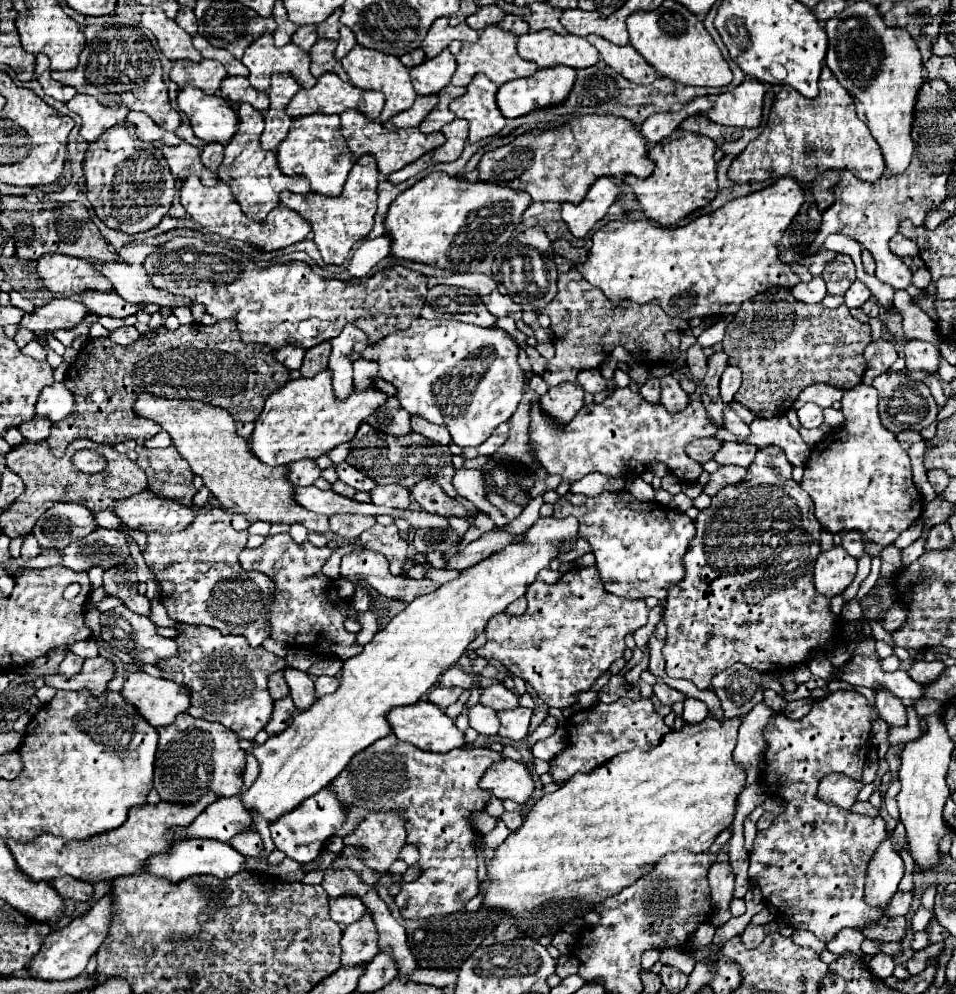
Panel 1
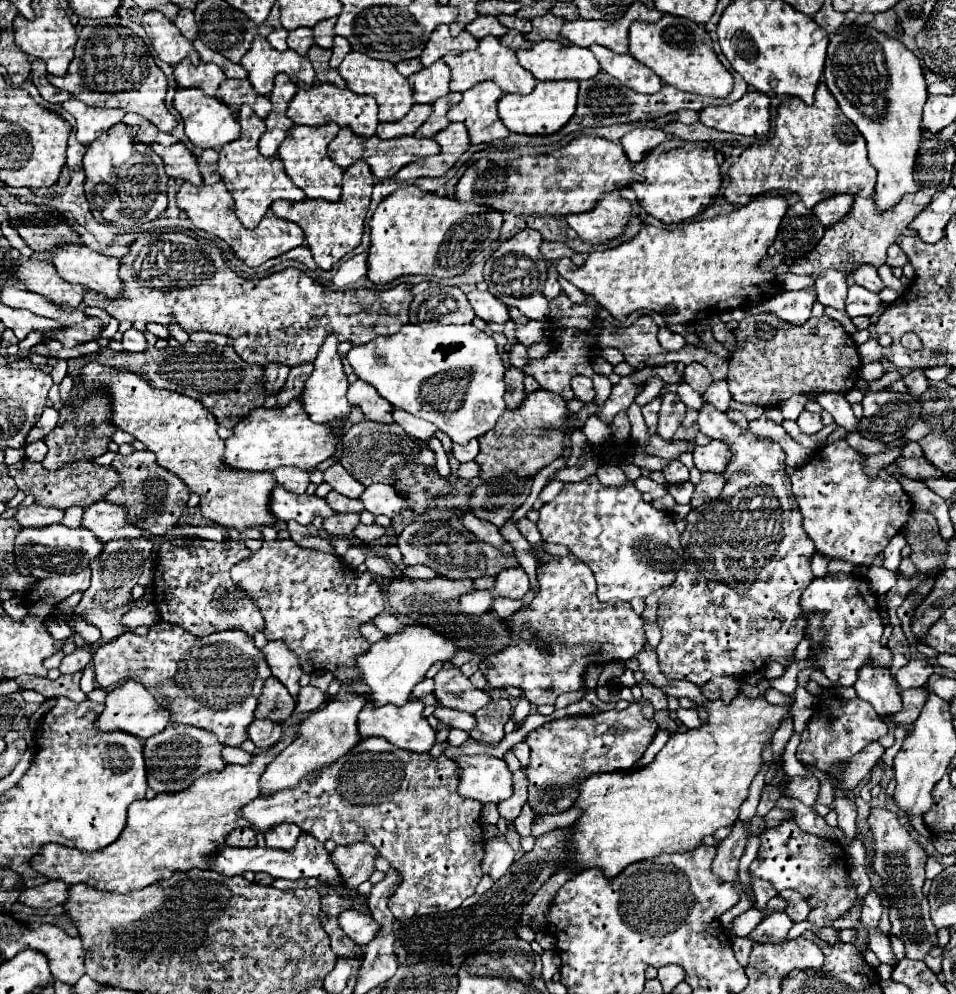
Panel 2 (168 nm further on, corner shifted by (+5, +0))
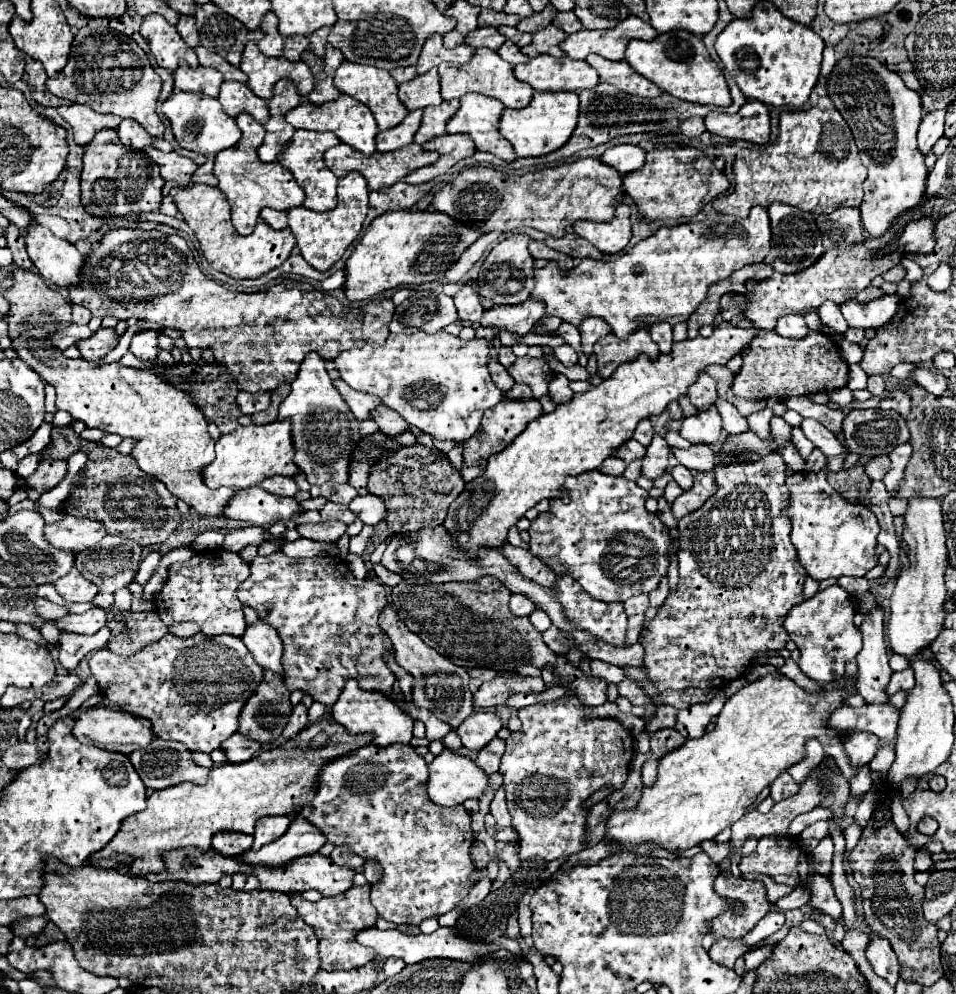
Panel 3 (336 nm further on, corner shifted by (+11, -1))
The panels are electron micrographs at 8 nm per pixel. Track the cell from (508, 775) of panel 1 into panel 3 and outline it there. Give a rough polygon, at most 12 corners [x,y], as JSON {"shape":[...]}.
{"shape":[[443,749],[429,763],[427,793],[453,807],[481,799],[489,775]]}

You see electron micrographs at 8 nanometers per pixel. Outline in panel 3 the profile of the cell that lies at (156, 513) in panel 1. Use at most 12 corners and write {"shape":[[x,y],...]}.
{"shape":[[65,515],[47,525],[51,545],[75,553],[107,535],[101,521]]}

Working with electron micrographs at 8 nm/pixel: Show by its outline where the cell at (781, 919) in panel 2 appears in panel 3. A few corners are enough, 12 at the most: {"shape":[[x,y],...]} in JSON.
{"shape":[[717,939],[709,949],[713,961],[733,967],[753,947],[739,939]]}

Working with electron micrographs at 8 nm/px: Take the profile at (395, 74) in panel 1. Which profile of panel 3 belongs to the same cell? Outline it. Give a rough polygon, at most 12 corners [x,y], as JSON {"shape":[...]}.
{"shape":[[343,61],[335,87],[365,103],[379,131],[407,115],[385,69]]}

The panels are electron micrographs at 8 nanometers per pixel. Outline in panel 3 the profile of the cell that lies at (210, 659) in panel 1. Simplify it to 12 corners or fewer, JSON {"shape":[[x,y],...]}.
{"shape":[[167,633],[89,667],[105,699],[203,753],[263,679],[241,637]]}

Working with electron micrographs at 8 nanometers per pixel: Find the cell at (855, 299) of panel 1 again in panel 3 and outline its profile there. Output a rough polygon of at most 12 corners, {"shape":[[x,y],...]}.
{"shape":[[899,295],[875,301],[855,299],[841,305],[849,327],[877,329],[885,325],[901,303]]}

